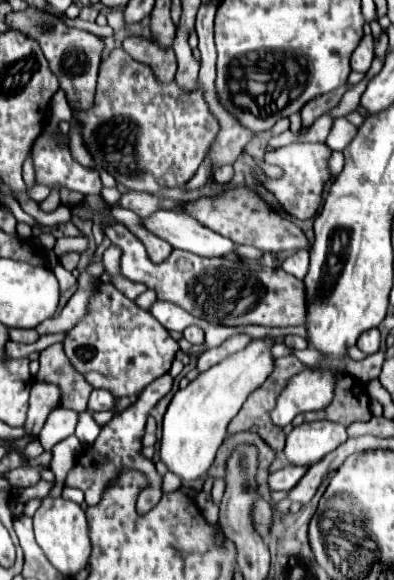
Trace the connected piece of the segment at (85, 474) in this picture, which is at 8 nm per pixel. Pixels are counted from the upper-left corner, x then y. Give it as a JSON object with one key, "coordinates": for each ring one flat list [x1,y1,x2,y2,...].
{"coordinates":[[165,374,163,378,165,378,165,384,159,382,159,384,153,384,153,386,149,386,149,388,145,388,145,390,141,392,139,400,137,400,133,406,129,406,129,408,125,408,123,412,115,414,115,416,101,428,101,434,97,436,97,440,87,448,87,452,81,452,81,456,79,456,77,462,75,462,75,466,69,470,69,474,67,474,67,478,65,478,65,486,81,488,81,490,85,492,85,500,87,500,89,506,91,506,91,504,97,504,97,502,101,500,101,494,103,494,107,482,109,482,111,478,115,478,115,476,117,476,121,470,125,470,125,468,141,470,141,472,145,472,145,474,149,476,149,488,145,488,145,490,139,494,139,498,137,498,136,501,136,510,139,514,147,514,147,512,161,500,161,494,163,494,163,490,161,490,163,476,155,470,153,460,149,460,149,458,145,458,145,456,141,454,141,448,143,448,141,438,143,438,143,434,145,434,145,422,147,422,149,410,157,404,157,400,159,400,161,396,165,396,165,394,171,390,173,378,171,378,169,374]]}

